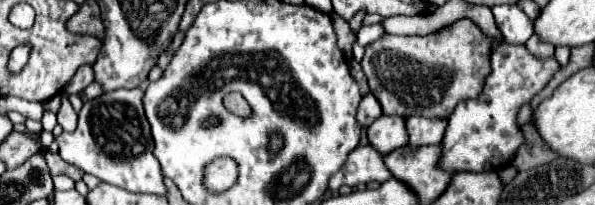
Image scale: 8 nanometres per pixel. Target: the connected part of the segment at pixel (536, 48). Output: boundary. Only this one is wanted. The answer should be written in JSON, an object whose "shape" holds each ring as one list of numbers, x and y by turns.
{"shape":[[535,34,525,42,525,48,529,50,529,54,531,56,535,56,535,58,541,58,541,60,547,60,549,56,553,56,553,46,547,46,547,44,541,44,537,38,535,38]]}

